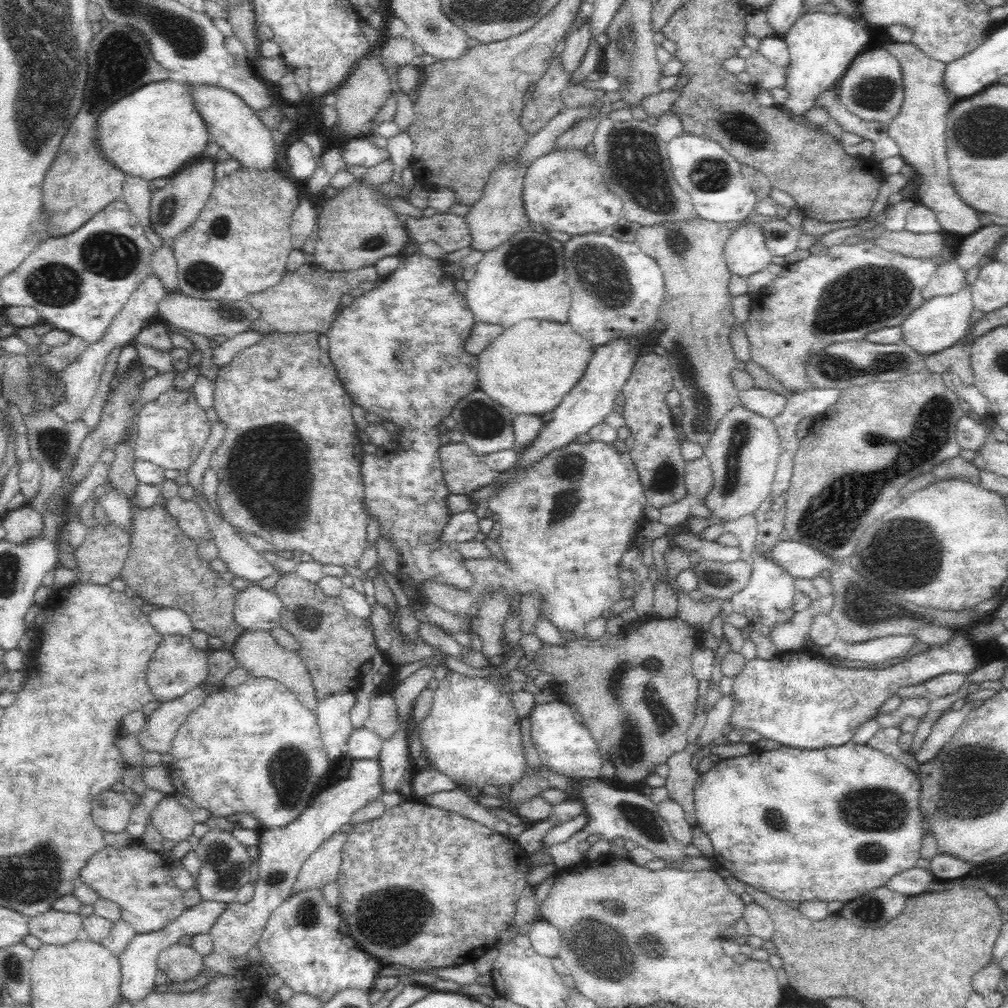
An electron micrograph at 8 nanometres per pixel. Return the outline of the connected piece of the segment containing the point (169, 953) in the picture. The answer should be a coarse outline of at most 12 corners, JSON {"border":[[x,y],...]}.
{"border":[[171,944],[158,953],[158,971],[169,983],[194,980],[202,955]]}

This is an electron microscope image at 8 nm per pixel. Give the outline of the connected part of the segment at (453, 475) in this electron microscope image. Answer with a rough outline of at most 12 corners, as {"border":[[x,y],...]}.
{"border":[[466,443],[438,448],[451,494],[470,495],[500,476]]}

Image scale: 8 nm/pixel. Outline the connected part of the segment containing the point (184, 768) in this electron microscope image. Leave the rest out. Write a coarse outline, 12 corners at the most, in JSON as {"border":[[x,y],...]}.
{"border":[[277,680],[209,694],[172,739],[175,792],[259,832],[331,767]]}

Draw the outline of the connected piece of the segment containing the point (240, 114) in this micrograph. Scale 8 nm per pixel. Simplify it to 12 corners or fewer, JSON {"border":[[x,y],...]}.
{"border":[[192,85],[208,140],[240,169],[276,169],[275,142],[240,95]]}

